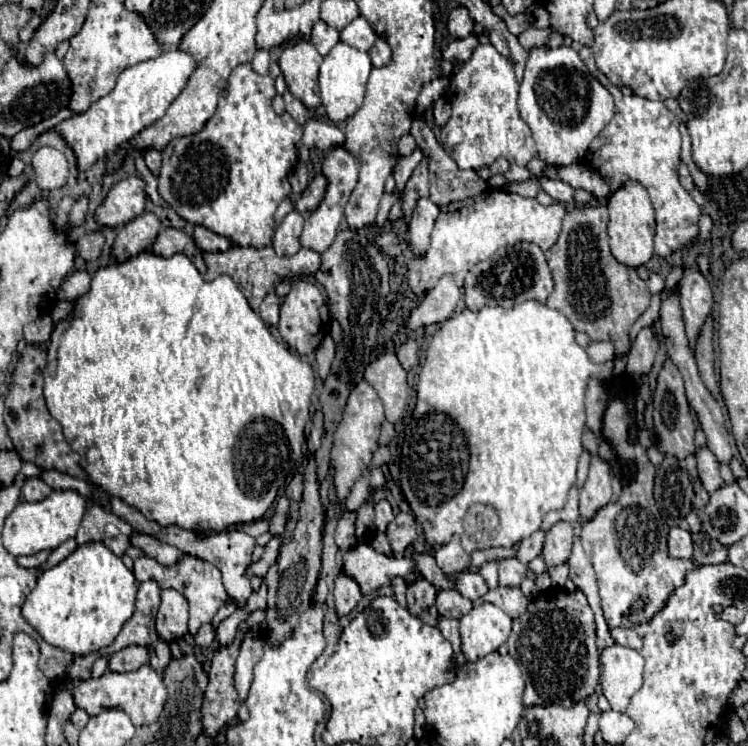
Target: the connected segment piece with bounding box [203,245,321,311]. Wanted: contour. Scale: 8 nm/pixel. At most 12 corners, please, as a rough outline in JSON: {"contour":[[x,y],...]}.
{"contour":[[271,245],[203,251],[205,281],[221,273],[241,287],[253,311],[271,287],[311,277],[321,255],[277,257]]}

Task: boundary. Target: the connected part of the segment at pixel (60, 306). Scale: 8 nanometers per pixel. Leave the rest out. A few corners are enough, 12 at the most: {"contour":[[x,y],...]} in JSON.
{"contour":[[57,301],[51,309],[53,321],[67,319],[73,301]]}

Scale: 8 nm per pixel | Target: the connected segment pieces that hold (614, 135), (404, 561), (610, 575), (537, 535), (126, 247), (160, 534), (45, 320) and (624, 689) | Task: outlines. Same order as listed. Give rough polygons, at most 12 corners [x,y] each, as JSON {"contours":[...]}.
{"contours":[[[623,95],[585,163],[611,191],[639,181],[655,207],[655,255],[699,235],[699,211],[677,179],[679,119],[663,101]],[[367,543],[343,555],[343,573],[363,595],[391,577],[413,583],[409,557],[381,555]],[[655,467],[581,531],[609,627],[651,621],[691,559],[667,553]],[[545,531],[521,541],[517,559],[527,565],[541,555]],[[143,213],[121,225],[113,243],[117,263],[149,251],[159,219]],[[117,497],[111,511],[137,533],[215,563],[237,607],[253,593],[247,569],[255,539],[243,531],[161,527]],[[43,315],[25,327],[27,343],[47,343],[53,321]],[[623,645],[601,653],[601,687],[625,711],[643,685],[643,657]]]}

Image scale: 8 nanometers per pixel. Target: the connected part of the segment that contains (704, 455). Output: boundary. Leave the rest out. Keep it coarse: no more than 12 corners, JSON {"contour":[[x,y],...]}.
{"contour":[[709,447],[697,449],[697,471],[709,493],[723,485],[717,457]]}

